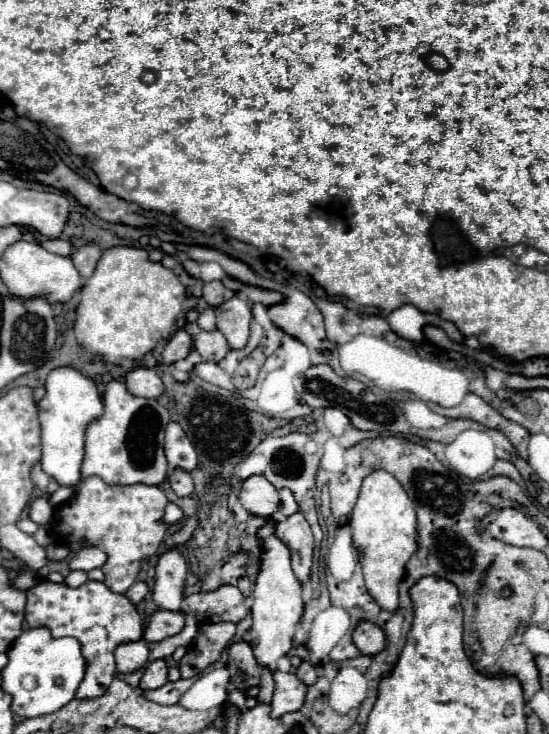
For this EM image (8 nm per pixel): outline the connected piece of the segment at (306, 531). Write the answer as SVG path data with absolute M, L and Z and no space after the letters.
M296 512L284 522L276 524L276 536L288 546L292 556L292 570L296 578L306 584L310 580L310 568L312 568L312 530L306 518Z

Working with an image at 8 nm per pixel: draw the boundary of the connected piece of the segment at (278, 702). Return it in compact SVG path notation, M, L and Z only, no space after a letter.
M274 672L274 698L272 698L272 716L282 718L288 712L296 712L304 706L304 696L308 686L296 674Z

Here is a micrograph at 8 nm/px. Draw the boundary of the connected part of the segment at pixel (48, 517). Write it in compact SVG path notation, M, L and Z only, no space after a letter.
M48 498L34 500L34 504L30 506L30 520L34 520L36 524L48 524L52 522L52 518L54 518L54 512L52 512L50 500Z

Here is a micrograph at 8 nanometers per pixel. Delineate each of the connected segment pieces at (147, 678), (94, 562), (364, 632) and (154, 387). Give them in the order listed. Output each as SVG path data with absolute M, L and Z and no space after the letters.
M152 660L146 670L144 676L140 680L140 688L148 690L148 688L160 688L168 682L168 666L164 660Z
M84 546L70 558L70 570L94 570L106 564L106 552L96 546Z
M360 622L354 628L354 644L364 656L376 656L386 648L384 632L372 622Z
M136 368L126 376L126 386L134 396L158 398L164 394L162 378L150 368Z

